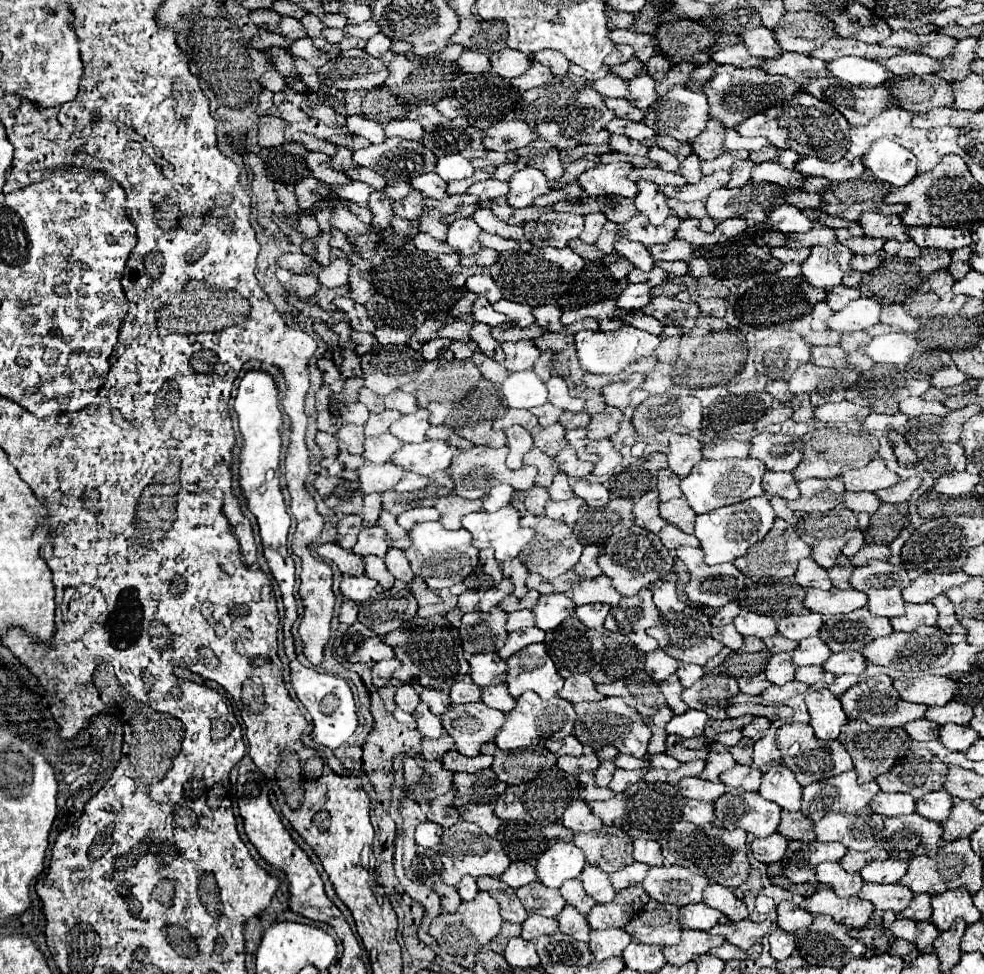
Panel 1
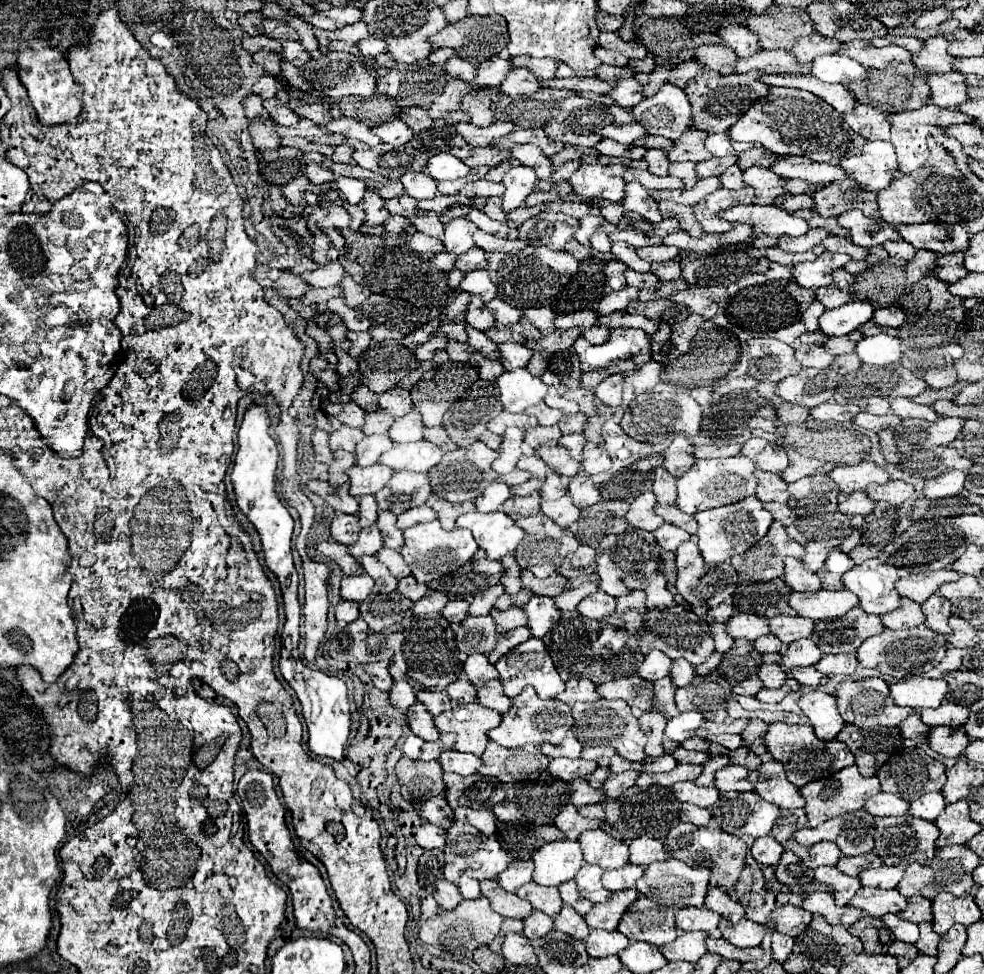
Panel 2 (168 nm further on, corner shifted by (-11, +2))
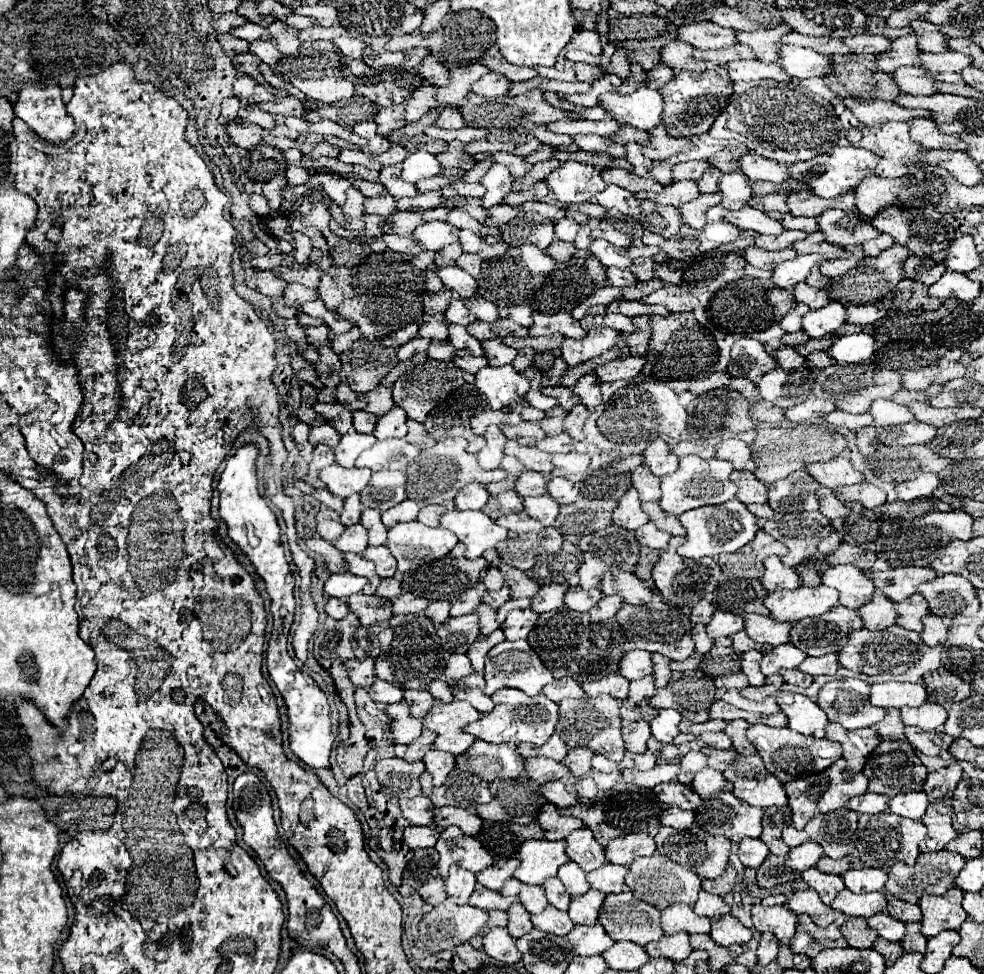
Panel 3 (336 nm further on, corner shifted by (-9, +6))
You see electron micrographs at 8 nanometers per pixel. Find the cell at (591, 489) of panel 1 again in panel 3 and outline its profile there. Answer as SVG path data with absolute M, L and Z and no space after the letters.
M552 478L552 480L548 480L546 490L550 492L548 496L554 496L554 500L558 504L570 504L570 502L576 502L580 498L580 490L574 488L574 484L568 482L566 478Z

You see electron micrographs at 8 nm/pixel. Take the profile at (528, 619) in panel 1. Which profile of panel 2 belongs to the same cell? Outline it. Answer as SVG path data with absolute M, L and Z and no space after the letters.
M508 608L504 612L498 612L498 610L492 610L490 612L496 622L498 622L498 632L504 634L516 626L526 626L526 614L522 608Z

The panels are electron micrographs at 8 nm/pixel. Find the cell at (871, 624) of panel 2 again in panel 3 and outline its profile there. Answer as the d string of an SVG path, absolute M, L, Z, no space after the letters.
M834 606L830 612L818 618L806 618L794 624L790 630L790 644L800 648L806 656L824 656L838 652L852 630L862 628L856 610Z

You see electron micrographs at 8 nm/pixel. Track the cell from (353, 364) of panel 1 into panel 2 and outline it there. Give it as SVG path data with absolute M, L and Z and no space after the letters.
M336 348L336 350L334 350L334 354L338 356L336 372L338 372L340 376L354 376L354 374L358 372L358 362L356 362L356 360L352 360L348 352L344 352L344 350L338 350L338 348Z

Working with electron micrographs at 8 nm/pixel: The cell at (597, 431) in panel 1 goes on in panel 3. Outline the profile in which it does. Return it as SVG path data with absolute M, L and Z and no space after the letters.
M582 404L574 406L574 408L566 414L566 420L564 420L564 432L566 432L570 438L574 438L576 432L582 432L582 424L584 424L584 420L586 420L588 416L590 416L588 408L582 408Z

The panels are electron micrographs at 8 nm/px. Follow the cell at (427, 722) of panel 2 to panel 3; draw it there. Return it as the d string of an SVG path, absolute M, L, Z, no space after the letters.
M404 702L386 706L386 716L390 720L390 730L392 730L392 744L410 744L416 734L420 734L422 720L410 718L410 712Z

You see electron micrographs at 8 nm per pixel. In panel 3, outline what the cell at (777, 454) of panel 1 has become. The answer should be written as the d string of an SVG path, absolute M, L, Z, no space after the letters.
M728 438L728 440L724 440L724 442L718 446L714 458L732 462L734 470L748 470L748 472L754 470L754 460L752 460L752 456L750 456L750 448L748 448L746 442L738 440L738 438Z

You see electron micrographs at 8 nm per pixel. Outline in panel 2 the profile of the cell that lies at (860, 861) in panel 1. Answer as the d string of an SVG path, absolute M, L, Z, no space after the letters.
M842 856L842 860L836 866L840 870L844 870L846 874L850 874L850 876L858 876L860 870L862 870L862 866L864 866L864 862L866 862L864 856L858 856L858 858L854 858L854 856Z

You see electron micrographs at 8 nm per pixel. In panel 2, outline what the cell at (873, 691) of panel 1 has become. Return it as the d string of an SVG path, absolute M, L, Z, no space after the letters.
M862 678L862 680L846 680L836 688L838 696L838 708L844 716L844 722L854 724L858 728L874 728L874 726L900 726L910 714L914 714L914 708L898 706L894 704L888 682L882 678Z

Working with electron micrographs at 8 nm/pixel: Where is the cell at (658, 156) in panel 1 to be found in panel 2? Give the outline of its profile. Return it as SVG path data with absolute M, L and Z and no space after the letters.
M660 148L648 150L648 152L646 152L646 156L644 156L644 160L648 162L648 170L652 170L654 174L660 174L660 176L668 174L670 160L668 160L668 156L666 156L666 152L664 152L664 150L660 150Z

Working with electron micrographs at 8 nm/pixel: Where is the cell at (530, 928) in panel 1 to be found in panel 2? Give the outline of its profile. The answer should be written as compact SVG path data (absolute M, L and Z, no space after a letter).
M532 910L532 916L528 916L524 920L524 936L528 940L536 940L536 938L548 934L550 930L554 930L554 918L546 916L540 910Z

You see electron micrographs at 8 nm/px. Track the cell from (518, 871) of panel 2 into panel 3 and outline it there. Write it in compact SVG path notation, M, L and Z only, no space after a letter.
M506 858L506 860L496 860L490 868L482 870L476 874L476 882L482 884L488 890L500 890L502 884L512 878L514 870L518 868L518 860L516 858Z

